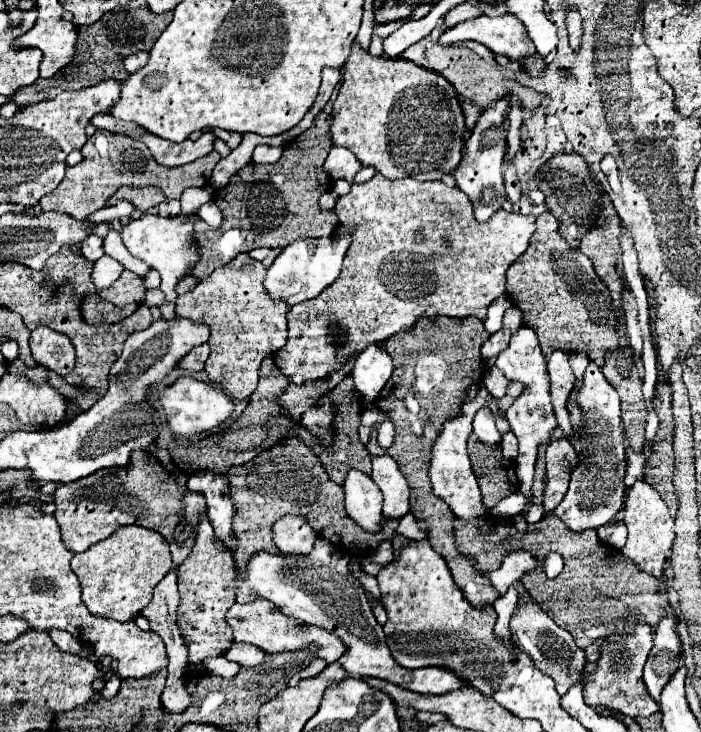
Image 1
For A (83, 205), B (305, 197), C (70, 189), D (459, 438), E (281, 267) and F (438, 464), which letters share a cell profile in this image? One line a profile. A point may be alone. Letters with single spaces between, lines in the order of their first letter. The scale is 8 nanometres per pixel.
A C
B
D F
E

